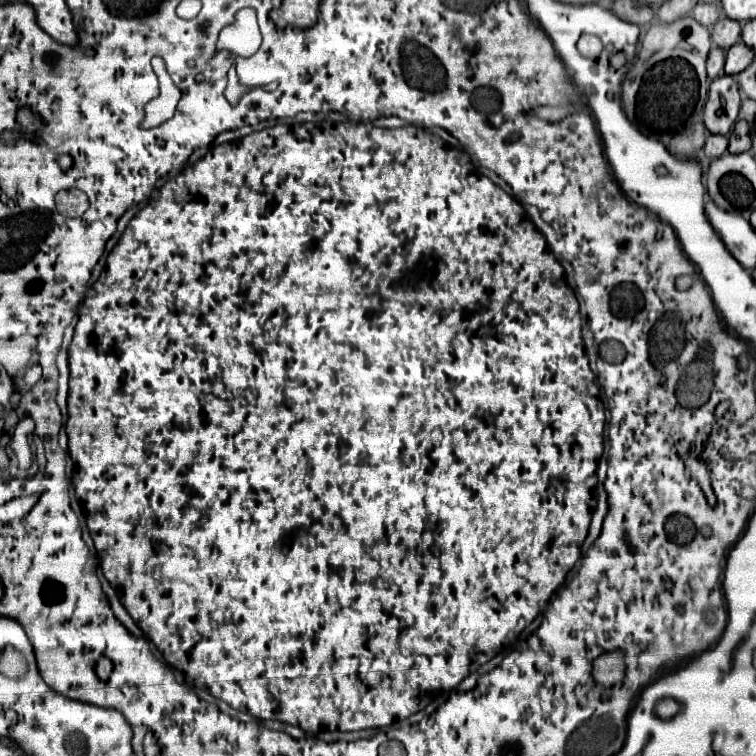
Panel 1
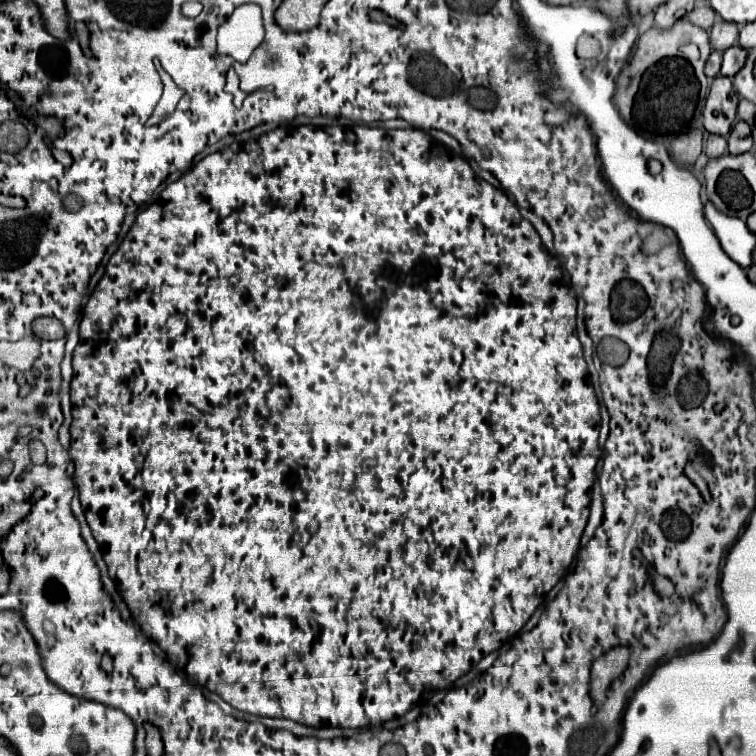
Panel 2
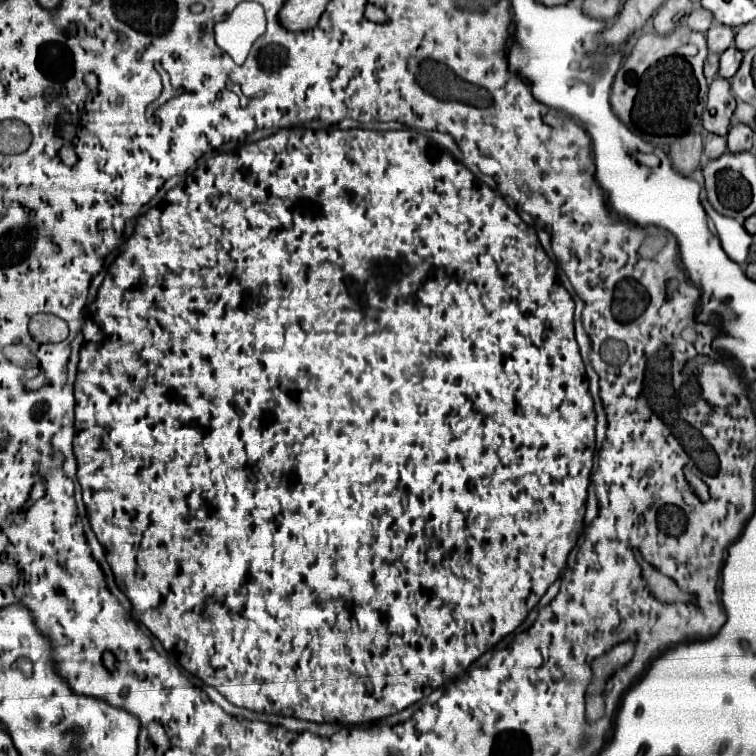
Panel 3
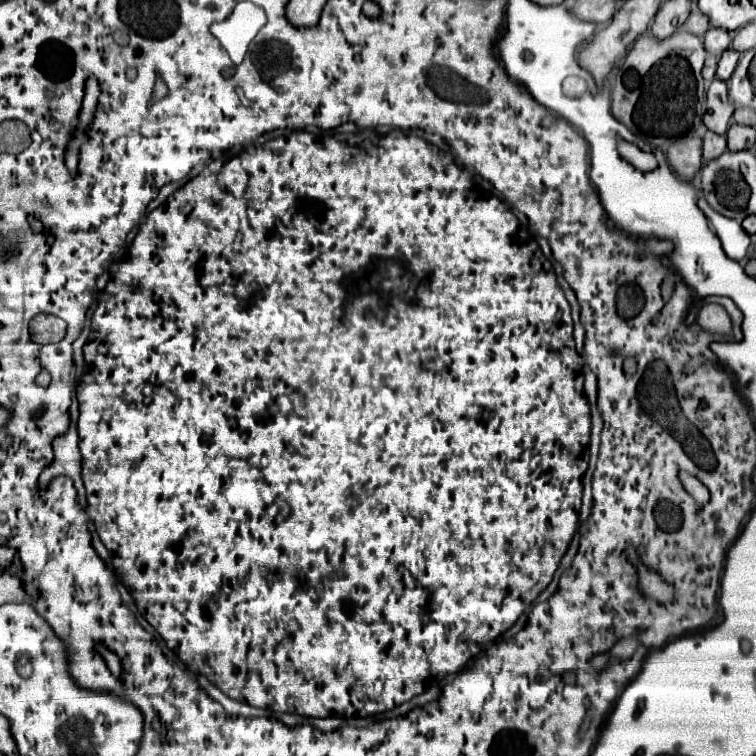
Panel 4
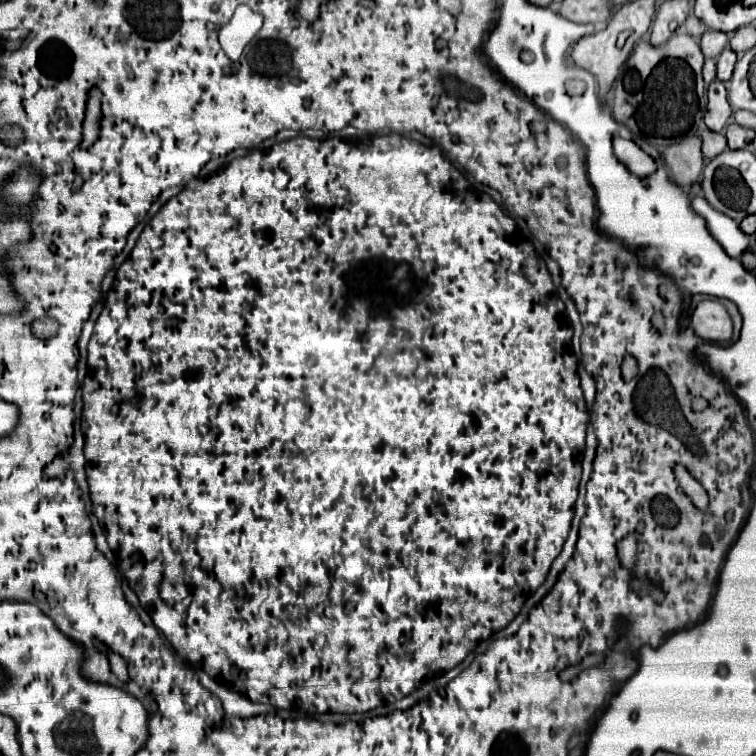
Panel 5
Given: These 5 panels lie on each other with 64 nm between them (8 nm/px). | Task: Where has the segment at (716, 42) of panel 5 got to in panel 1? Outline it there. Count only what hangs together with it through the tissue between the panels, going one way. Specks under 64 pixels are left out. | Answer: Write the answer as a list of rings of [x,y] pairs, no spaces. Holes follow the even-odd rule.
[[[722,16],[712,28],[712,42],[714,46],[728,50],[740,42],[740,32],[742,32],[742,26],[738,20],[728,20],[726,16]]]

